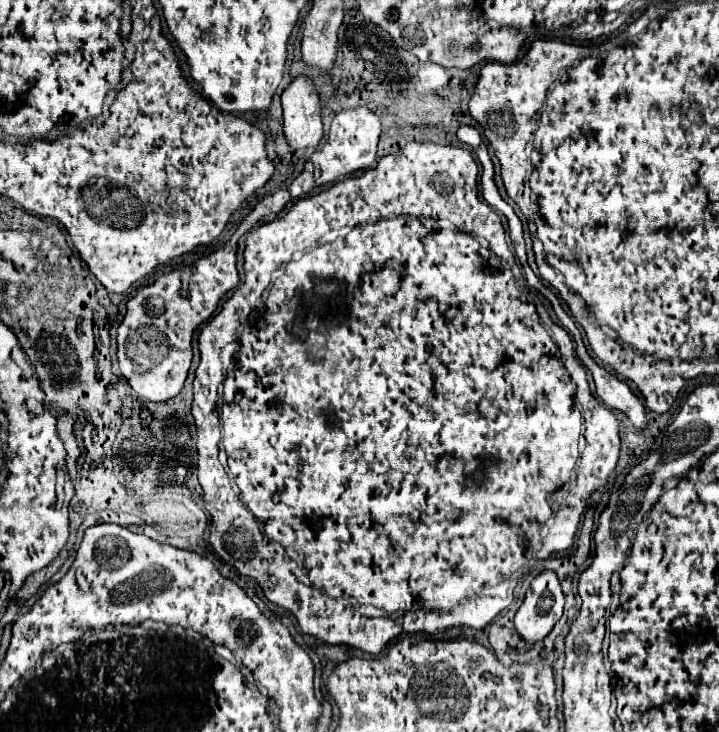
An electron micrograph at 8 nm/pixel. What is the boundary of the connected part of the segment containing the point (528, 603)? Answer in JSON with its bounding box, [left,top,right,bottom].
[514,571,564,645]

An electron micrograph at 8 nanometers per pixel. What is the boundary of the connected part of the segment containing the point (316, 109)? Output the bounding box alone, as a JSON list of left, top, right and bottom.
[282,77,322,151]

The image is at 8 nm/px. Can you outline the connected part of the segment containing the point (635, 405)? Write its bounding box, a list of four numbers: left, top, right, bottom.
[568,329,648,431]

